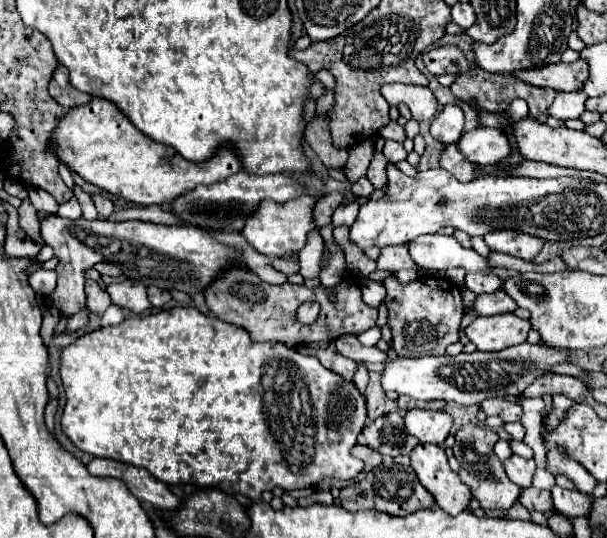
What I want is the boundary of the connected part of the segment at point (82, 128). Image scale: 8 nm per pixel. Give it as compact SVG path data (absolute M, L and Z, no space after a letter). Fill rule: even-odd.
M94 97L88 105L70 109L58 121L48 145L54 149L58 161L78 173L84 181L144 207L172 203L174 197L196 185L212 185L242 171L242 163L232 149L220 149L204 163L186 161L172 147L148 139L114 103L100 97Z

